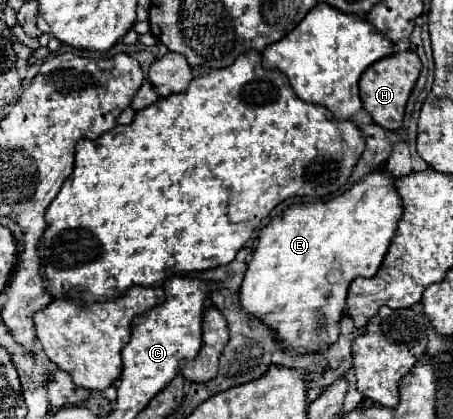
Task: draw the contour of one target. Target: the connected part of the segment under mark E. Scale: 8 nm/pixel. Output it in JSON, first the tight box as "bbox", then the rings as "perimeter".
{"bbox":[240,170,402,356],"perimeter":[[[376,170],[372,174],[368,174],[366,178],[362,178],[360,182],[356,182],[348,192],[344,192],[342,196],[330,200],[330,202],[316,202],[316,204],[296,204],[296,206],[290,206],[286,208],[280,216],[272,218],[268,222],[268,226],[264,230],[260,230],[260,236],[258,236],[258,246],[254,248],[254,254],[252,254],[252,262],[248,264],[248,270],[246,270],[246,276],[244,276],[244,282],[242,282],[242,288],[240,288],[240,304],[242,304],[242,310],[246,314],[252,314],[256,316],[258,320],[262,320],[262,324],[266,324],[274,334],[276,334],[276,340],[280,342],[280,348],[284,352],[290,352],[294,356],[302,356],[302,354],[314,354],[314,352],[320,352],[322,346],[330,346],[334,344],[334,340],[338,340],[338,322],[342,320],[342,316],[346,314],[346,292],[348,292],[348,286],[354,278],[358,276],[364,276],[364,278],[372,278],[386,252],[388,252],[388,246],[390,246],[390,240],[394,238],[396,234],[396,224],[402,216],[402,200],[398,196],[398,192],[394,190],[394,180],[390,176],[386,176],[384,170]]]}

